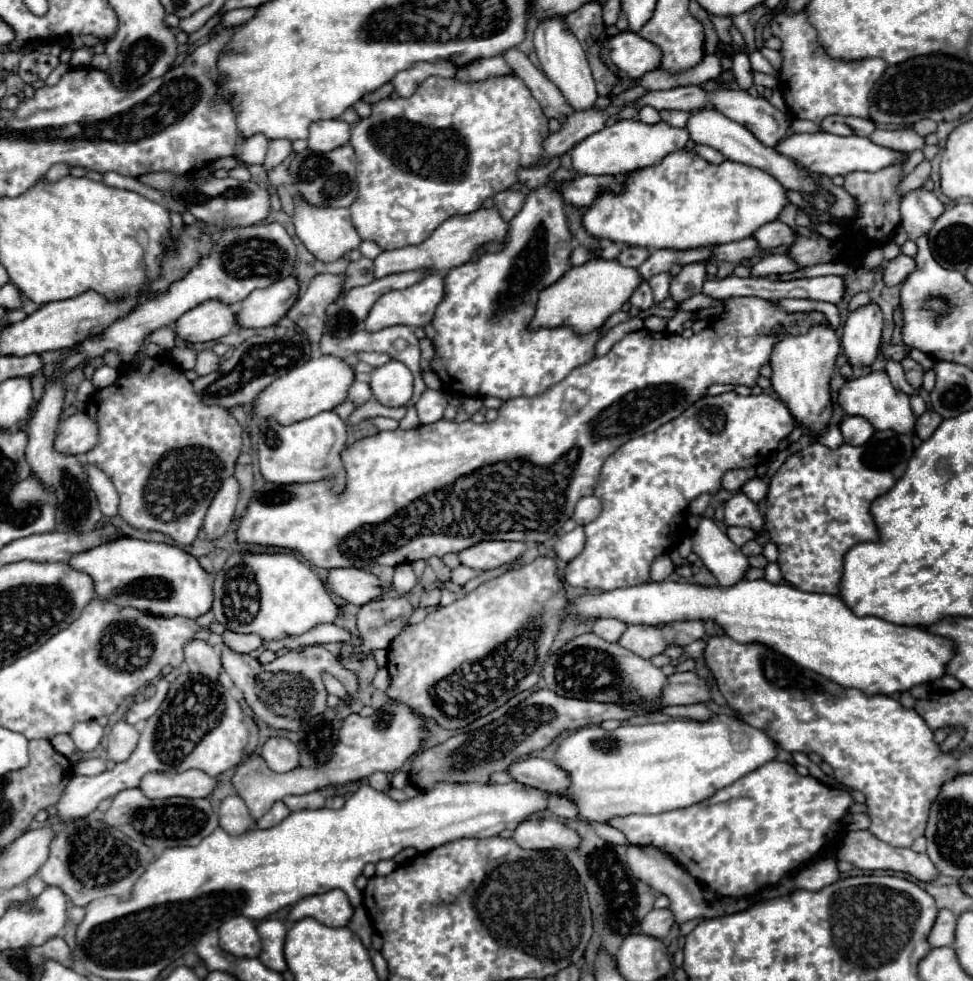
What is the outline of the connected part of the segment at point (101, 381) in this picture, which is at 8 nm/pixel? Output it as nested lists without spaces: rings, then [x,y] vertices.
[[[103,365],[103,367],[99,367],[95,371],[91,383],[93,383],[95,389],[105,389],[105,387],[113,385],[113,381],[117,381],[117,377],[119,377],[119,369],[113,369],[109,365]]]

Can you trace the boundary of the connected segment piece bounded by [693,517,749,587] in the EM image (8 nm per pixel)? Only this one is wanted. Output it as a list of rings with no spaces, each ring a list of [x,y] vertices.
[[[701,517],[693,531],[693,553],[697,553],[703,565],[719,579],[721,587],[733,587],[749,569],[741,549],[707,517]]]

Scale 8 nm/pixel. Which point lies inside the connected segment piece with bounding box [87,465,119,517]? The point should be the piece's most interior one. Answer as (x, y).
(100, 483)

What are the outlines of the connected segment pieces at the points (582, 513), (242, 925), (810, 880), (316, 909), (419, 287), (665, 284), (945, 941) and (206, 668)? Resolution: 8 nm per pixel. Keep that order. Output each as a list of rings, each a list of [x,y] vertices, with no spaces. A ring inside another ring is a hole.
[[[589,495],[577,501],[573,519],[577,525],[587,525],[589,521],[595,521],[599,515],[601,515],[601,501],[597,501],[595,495]]]
[[[231,917],[219,927],[219,945],[225,953],[235,957],[257,957],[261,951],[261,939],[255,925],[247,917]]]
[[[823,859],[807,865],[801,869],[794,878],[794,888],[807,891],[819,891],[831,883],[835,883],[841,877],[841,871],[837,867],[837,859]]]
[[[333,889],[321,895],[311,895],[293,905],[289,913],[289,921],[299,921],[305,917],[313,917],[327,927],[347,927],[355,913],[349,897],[341,889]]]
[[[431,273],[425,277],[425,281],[419,281],[417,285],[411,285],[401,291],[389,291],[385,293],[369,311],[369,317],[365,321],[367,331],[379,331],[393,325],[411,325],[411,327],[425,327],[433,321],[433,313],[437,309],[437,301],[441,301],[441,293],[445,293],[445,285],[441,285],[443,275]]]
[[[659,273],[655,277],[649,279],[649,285],[653,289],[653,297],[655,297],[655,303],[663,303],[667,297],[669,297],[669,285],[671,285],[671,275],[669,273]]]
[[[941,909],[939,915],[937,915],[937,921],[927,937],[929,945],[931,947],[947,947],[953,943],[955,939],[955,925],[957,925],[957,917],[947,911],[947,909]]]
[[[191,641],[185,645],[185,669],[189,673],[201,673],[203,677],[217,681],[223,669],[221,651],[207,641]]]

